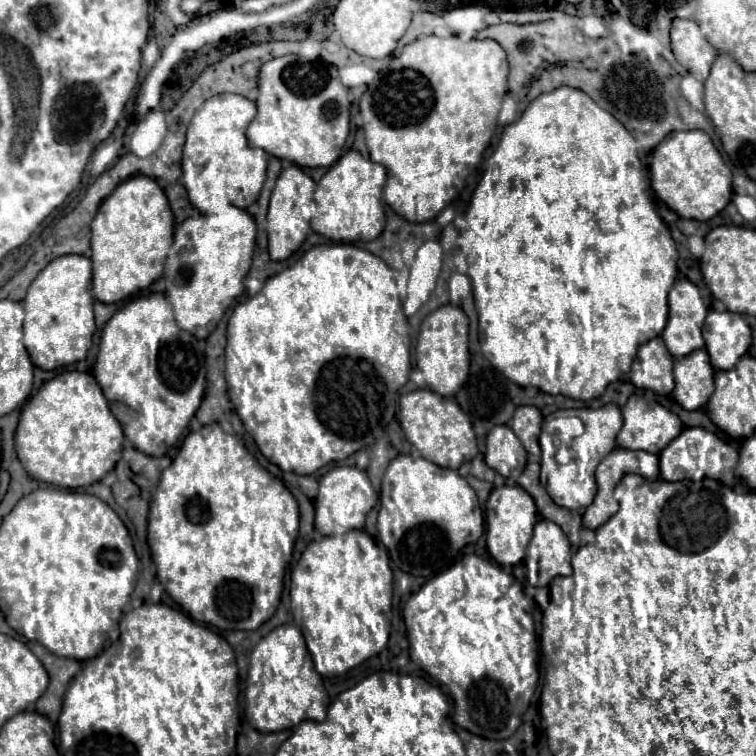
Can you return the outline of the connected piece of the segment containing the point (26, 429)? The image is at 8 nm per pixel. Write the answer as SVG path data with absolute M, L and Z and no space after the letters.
M63 372L45 382L21 410L15 432L19 462L31 478L59 488L83 488L99 482L121 458L123 430L91 374Z

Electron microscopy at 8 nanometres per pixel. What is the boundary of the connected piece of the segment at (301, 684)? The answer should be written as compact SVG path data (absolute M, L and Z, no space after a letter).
M291 624L277 626L253 648L245 690L245 718L255 730L279 732L285 728L293 728L303 720L325 720L329 696L313 664L305 662L307 654L309 650L305 646L301 630Z

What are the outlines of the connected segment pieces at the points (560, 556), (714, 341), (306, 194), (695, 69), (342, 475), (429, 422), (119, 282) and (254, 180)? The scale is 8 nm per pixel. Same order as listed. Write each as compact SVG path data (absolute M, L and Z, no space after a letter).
M539 520L531 542L541 552L537 586L547 586L555 576L571 576L571 544L555 522Z
M711 310L703 326L705 348L715 370L731 370L751 346L751 328L741 314Z
M289 166L277 178L277 184L273 188L267 212L268 253L271 254L271 260L282 261L288 259L307 238L309 220L311 220L309 204L313 202L313 192L315 192L315 182L299 166Z
M673 20L671 46L677 62L683 68L687 68L699 82L707 80L717 50L705 40L705 36L699 32L699 26L693 20Z
M335 466L319 482L319 494L315 498L315 528L323 536L337 536L363 528L367 512L375 506L375 502L377 494L365 472L353 466Z
M413 390L401 396L399 410L401 410L401 428L405 432L405 438L429 462L457 470L463 464L463 460L469 462L475 458L477 438L473 426L469 422L469 416L457 406L453 398L441 398L431 390Z
M131 176L125 182L121 182L113 194L109 194L103 204L99 206L99 212L95 220L91 222L91 262L93 262L93 296L99 302L113 304L121 302L139 290L149 288L157 278L163 274L163 264L169 252L169 246L173 242L173 212L169 208L167 196L159 188L159 184L149 176Z
M239 94L213 96L195 112L187 128L181 164L189 202L201 214L220 214L229 206L247 210L259 198L265 182L267 154L261 148L251 148L245 138L245 130L255 114L255 102Z

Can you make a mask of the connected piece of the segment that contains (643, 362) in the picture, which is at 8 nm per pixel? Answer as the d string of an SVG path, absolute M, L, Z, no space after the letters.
M659 336L639 348L629 378L637 388L653 390L663 396L673 392L673 356Z

